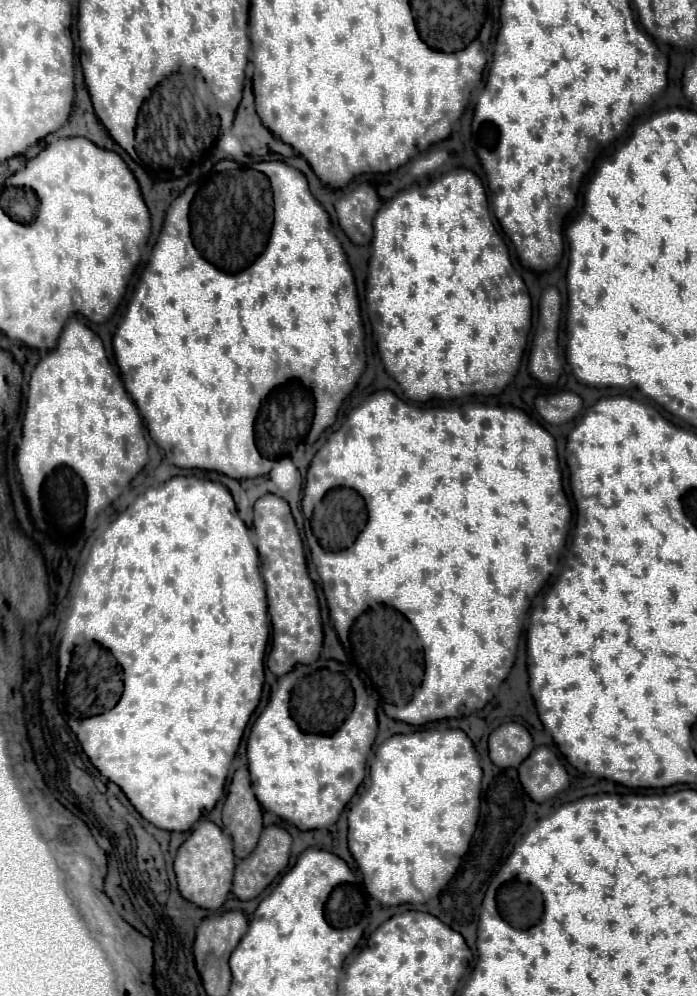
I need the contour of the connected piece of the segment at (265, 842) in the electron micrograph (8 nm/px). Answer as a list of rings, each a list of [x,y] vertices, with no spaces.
[[[270,825],[262,831],[260,841],[256,845],[256,849],[252,851],[252,855],[248,855],[246,859],[240,859],[236,865],[236,873],[234,873],[234,885],[232,891],[238,899],[248,901],[258,897],[288,865],[288,853],[290,853],[290,845],[292,845],[292,837],[284,827],[278,825]]]

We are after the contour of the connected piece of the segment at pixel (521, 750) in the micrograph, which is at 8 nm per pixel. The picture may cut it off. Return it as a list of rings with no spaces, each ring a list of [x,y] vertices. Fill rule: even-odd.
[[[504,723],[488,739],[490,759],[498,767],[518,767],[532,749],[532,735],[520,723]]]

